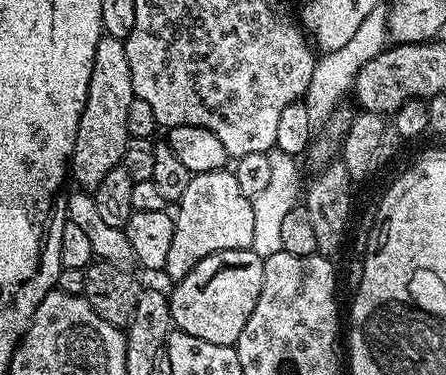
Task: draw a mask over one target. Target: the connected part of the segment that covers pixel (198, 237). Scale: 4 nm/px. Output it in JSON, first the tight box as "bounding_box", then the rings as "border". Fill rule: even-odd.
{"bounding_box":[164,168,255,284],"border":[[[226,168],[215,172],[203,172],[194,174],[187,184],[187,192],[183,192],[181,201],[176,203],[175,217],[173,219],[173,235],[171,236],[171,248],[167,251],[167,264],[164,277],[170,278],[170,283],[176,284],[199,264],[207,256],[215,252],[227,252],[228,250],[248,250],[251,239],[255,237],[255,212],[253,203],[239,188],[239,180],[232,169]]]}

